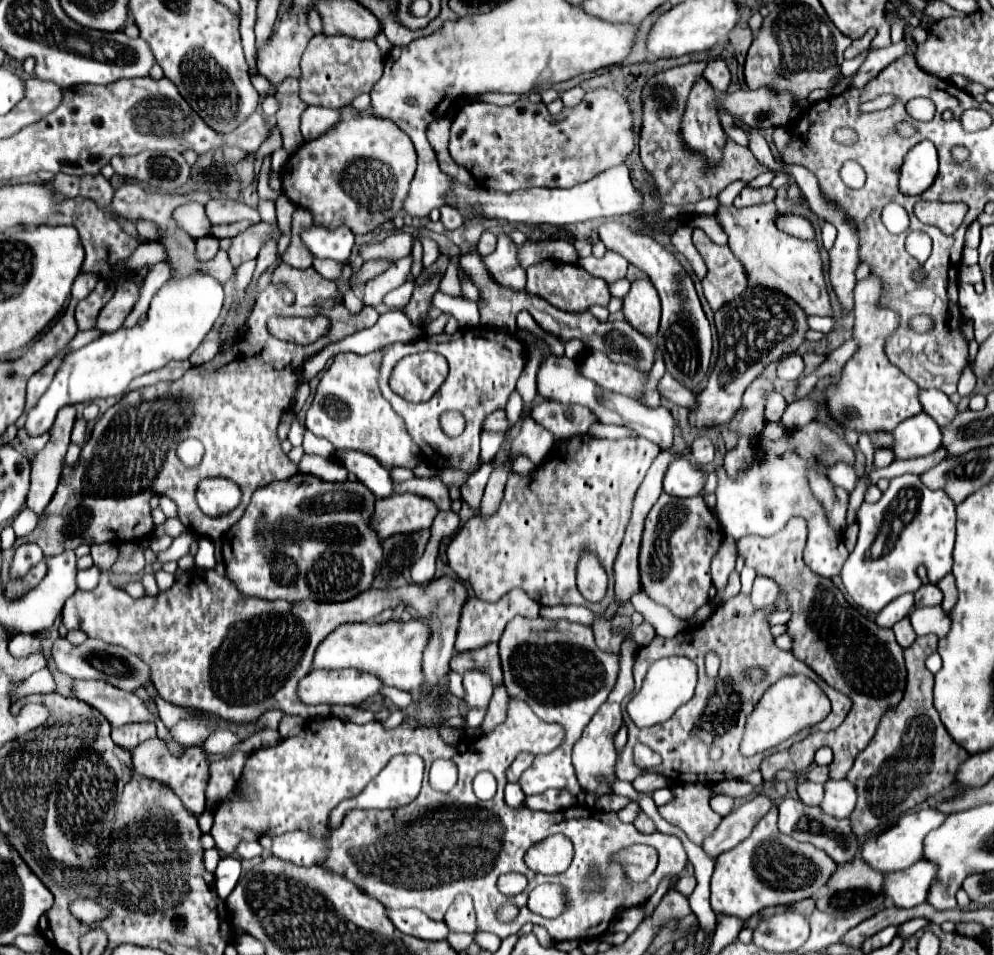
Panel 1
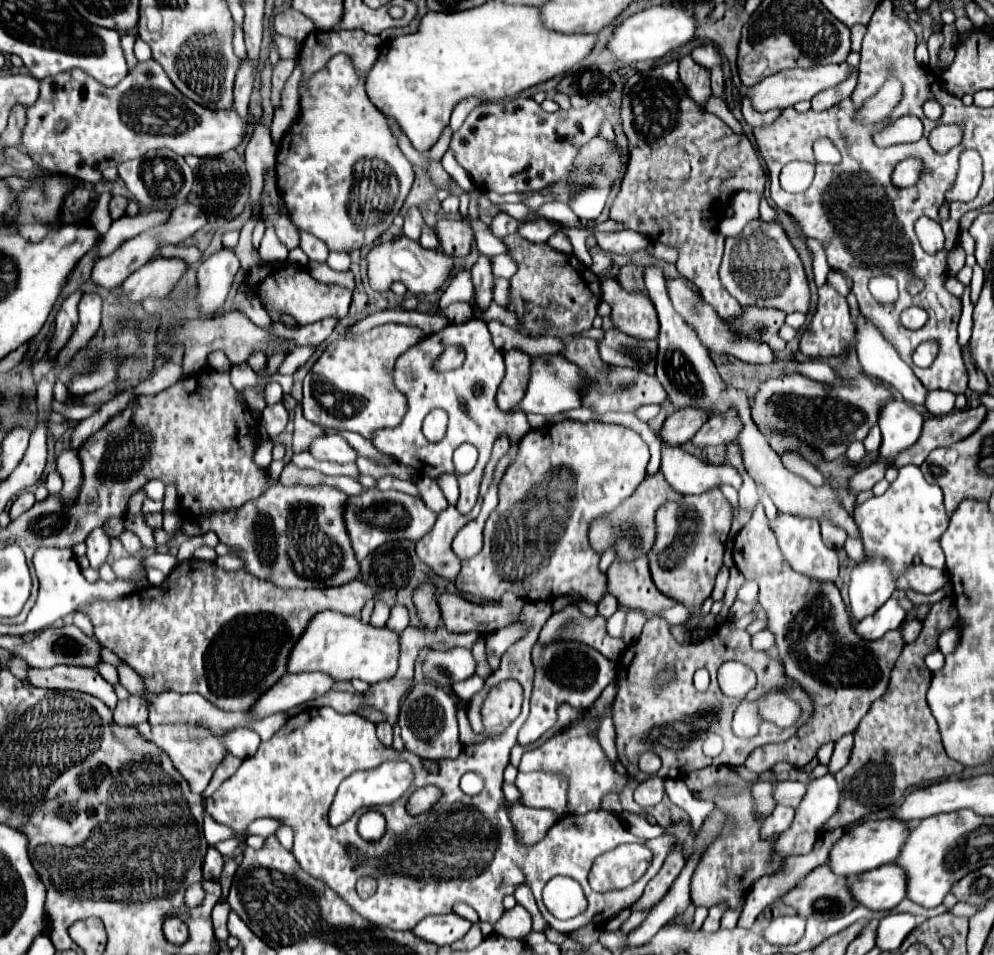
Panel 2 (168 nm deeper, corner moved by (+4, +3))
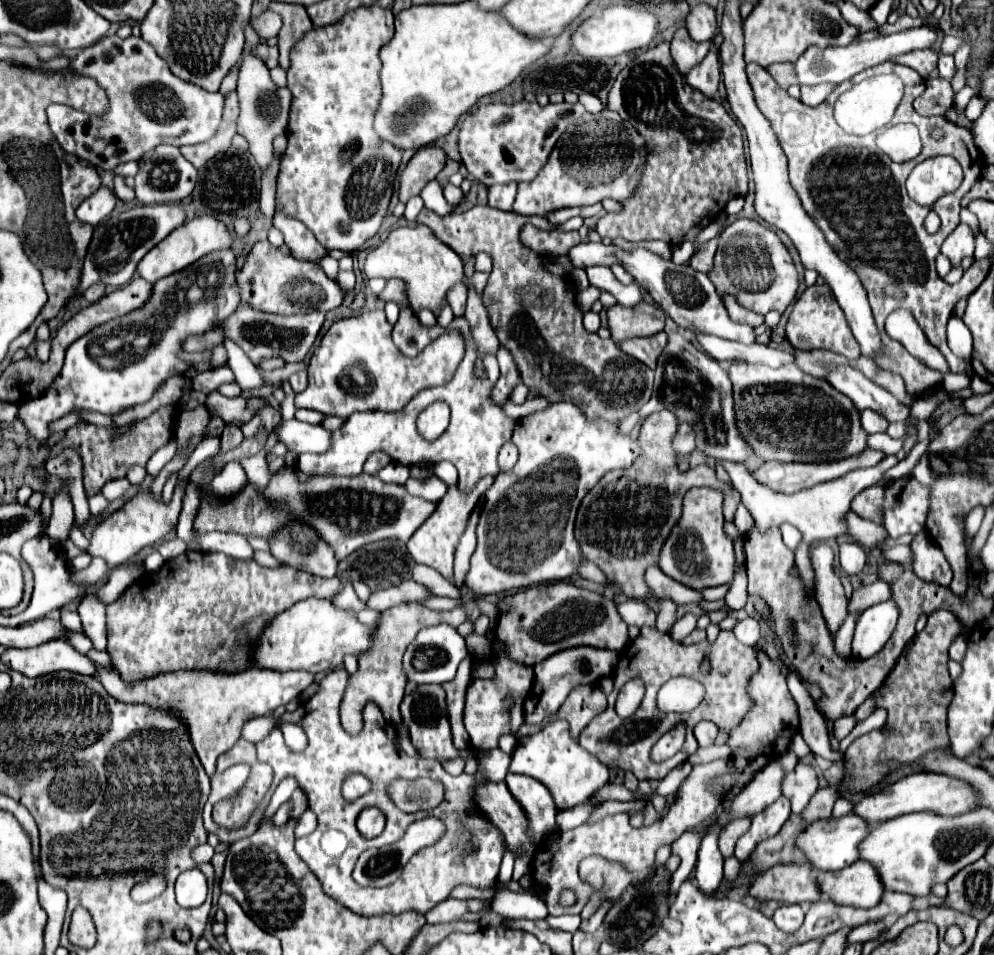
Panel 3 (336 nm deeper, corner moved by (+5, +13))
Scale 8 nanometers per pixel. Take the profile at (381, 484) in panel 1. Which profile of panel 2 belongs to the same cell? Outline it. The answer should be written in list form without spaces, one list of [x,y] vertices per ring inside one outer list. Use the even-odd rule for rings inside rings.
[[[327,434],[323,438],[317,438],[311,444],[309,450],[317,460],[329,460],[329,462],[339,462],[339,464],[347,464],[347,462],[355,462],[357,460],[357,450],[339,434]]]

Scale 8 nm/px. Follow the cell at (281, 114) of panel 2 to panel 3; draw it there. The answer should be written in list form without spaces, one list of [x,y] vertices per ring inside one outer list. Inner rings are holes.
[[[270,2],[268,10],[274,10],[282,18],[282,28],[278,32],[278,48],[280,48],[280,66],[290,66],[290,50],[304,36],[304,32],[312,30],[312,22],[308,18],[308,12],[304,6],[298,4],[282,4],[282,2]]]

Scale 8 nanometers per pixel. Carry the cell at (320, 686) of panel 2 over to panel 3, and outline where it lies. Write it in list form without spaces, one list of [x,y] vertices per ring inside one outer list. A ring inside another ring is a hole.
[[[100,664],[96,666],[96,676],[102,686],[120,702],[134,702],[134,704],[148,704],[152,708],[168,708],[182,718],[182,722],[190,730],[192,744],[198,752],[198,758],[204,770],[212,776],[216,772],[216,758],[230,750],[238,736],[242,734],[244,722],[264,716],[278,706],[286,706],[290,700],[298,698],[302,690],[306,690],[314,674],[310,672],[276,672],[276,670],[262,670],[250,668],[236,674],[222,674],[222,672],[198,672],[198,670],[184,670],[184,672],[170,672],[170,674],[156,674],[148,680],[126,682],[122,680],[116,668],[106,668]]]

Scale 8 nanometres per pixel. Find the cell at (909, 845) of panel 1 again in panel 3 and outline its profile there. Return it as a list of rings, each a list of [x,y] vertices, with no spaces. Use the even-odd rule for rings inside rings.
[[[846,814],[840,818],[816,820],[816,824],[808,824],[808,828],[796,838],[796,848],[804,854],[806,862],[816,870],[840,870],[858,860],[858,844],[868,836],[868,824],[856,814]]]

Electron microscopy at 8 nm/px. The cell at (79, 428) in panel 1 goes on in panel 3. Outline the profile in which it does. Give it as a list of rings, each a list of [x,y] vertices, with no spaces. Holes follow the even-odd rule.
[[[64,488],[64,492],[58,494],[52,502],[52,518],[46,534],[58,544],[64,544],[68,540],[68,532],[72,530],[72,526],[74,526],[74,508],[68,488]]]

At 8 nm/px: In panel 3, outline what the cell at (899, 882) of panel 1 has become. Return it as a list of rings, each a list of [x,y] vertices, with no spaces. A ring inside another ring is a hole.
[[[862,860],[836,872],[818,872],[816,882],[820,884],[820,892],[840,906],[872,908],[884,894],[876,870]]]

